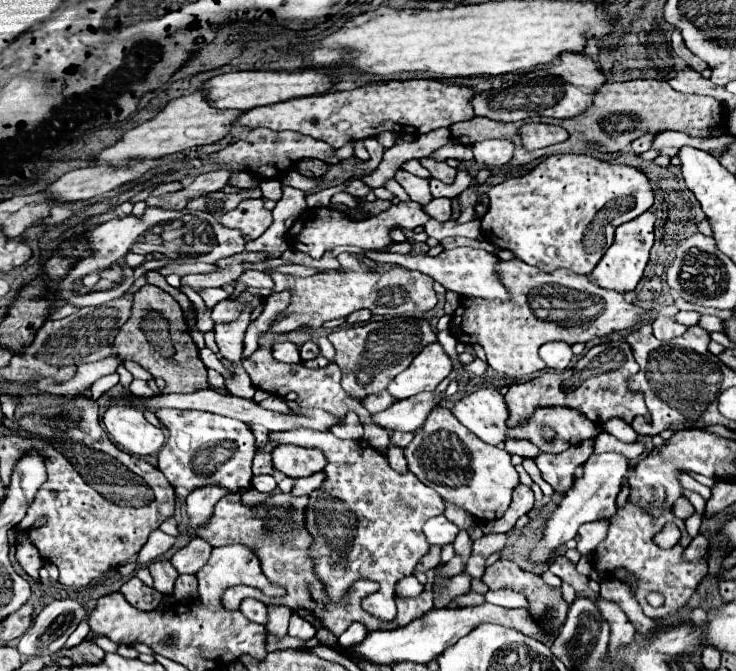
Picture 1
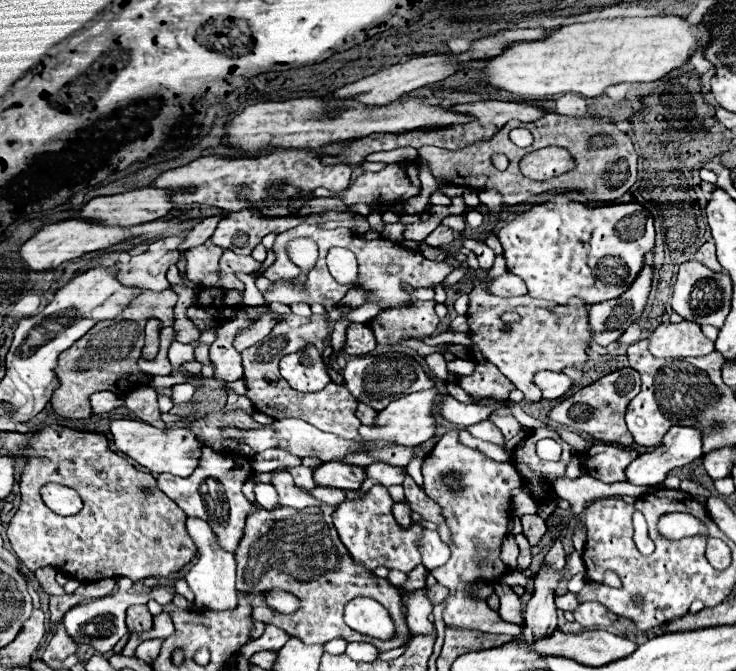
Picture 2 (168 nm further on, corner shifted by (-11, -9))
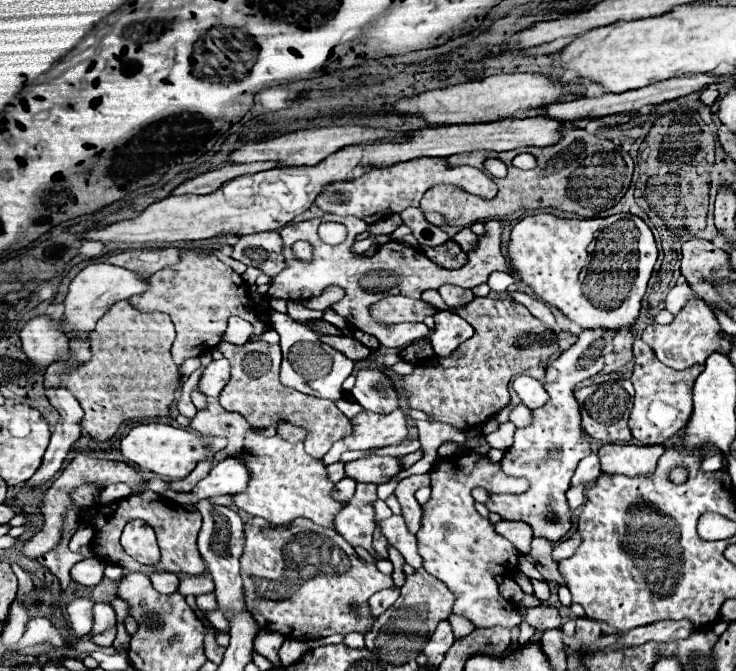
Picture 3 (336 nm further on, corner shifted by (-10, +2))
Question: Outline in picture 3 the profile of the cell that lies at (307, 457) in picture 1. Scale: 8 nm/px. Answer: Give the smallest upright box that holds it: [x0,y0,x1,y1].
[344,457,400,483]

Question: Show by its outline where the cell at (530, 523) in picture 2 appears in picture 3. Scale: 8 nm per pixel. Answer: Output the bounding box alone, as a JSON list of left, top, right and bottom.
[496,521,534,553]

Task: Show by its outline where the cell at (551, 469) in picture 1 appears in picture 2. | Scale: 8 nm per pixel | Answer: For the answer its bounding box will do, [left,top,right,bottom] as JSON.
[585,444,639,484]

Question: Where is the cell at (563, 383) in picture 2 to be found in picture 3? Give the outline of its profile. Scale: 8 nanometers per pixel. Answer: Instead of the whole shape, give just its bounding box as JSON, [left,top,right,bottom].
[514,375,548,409]

